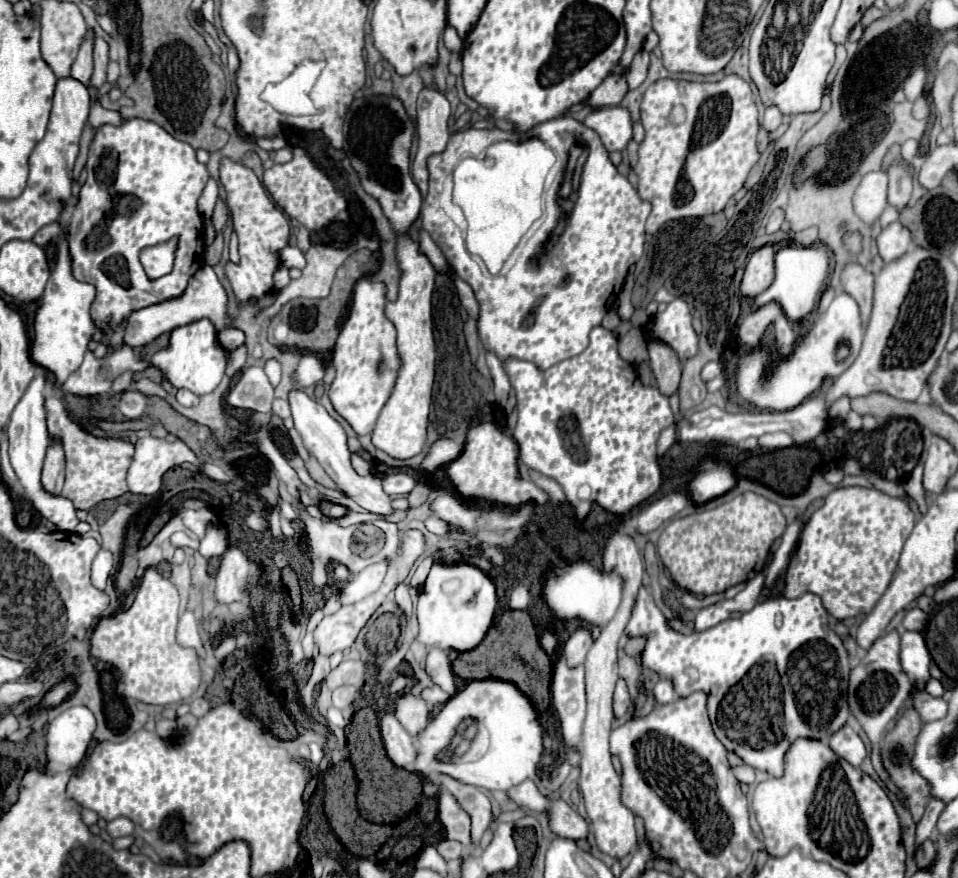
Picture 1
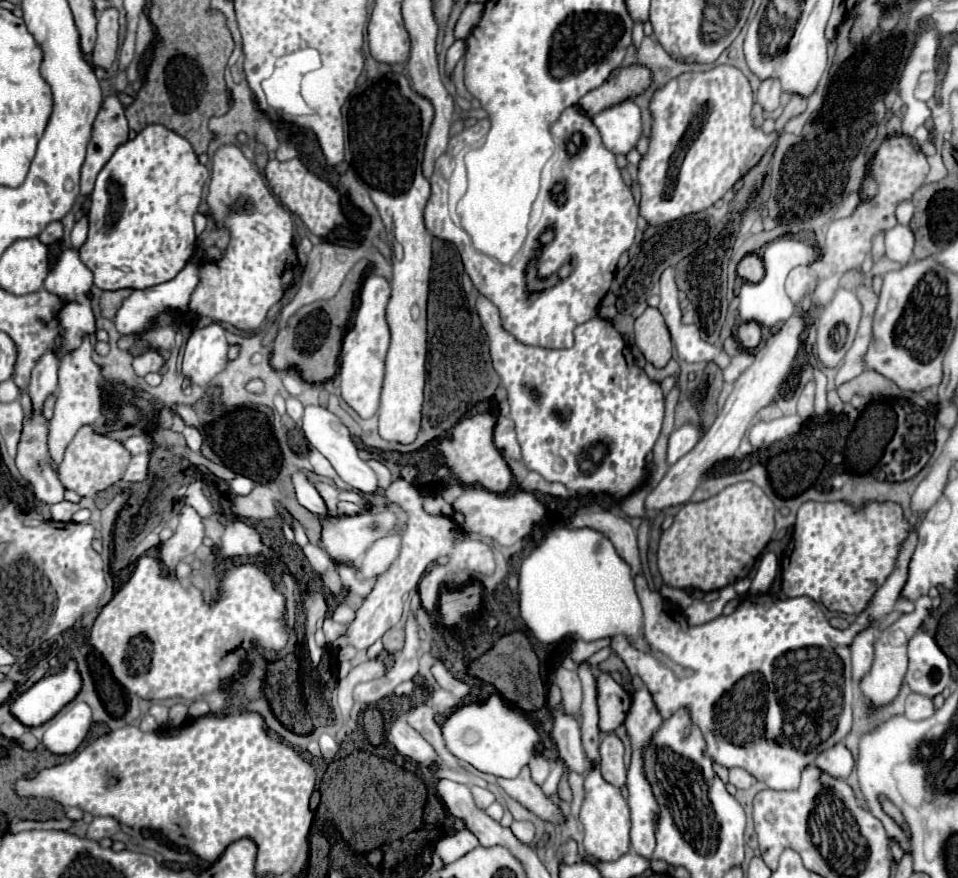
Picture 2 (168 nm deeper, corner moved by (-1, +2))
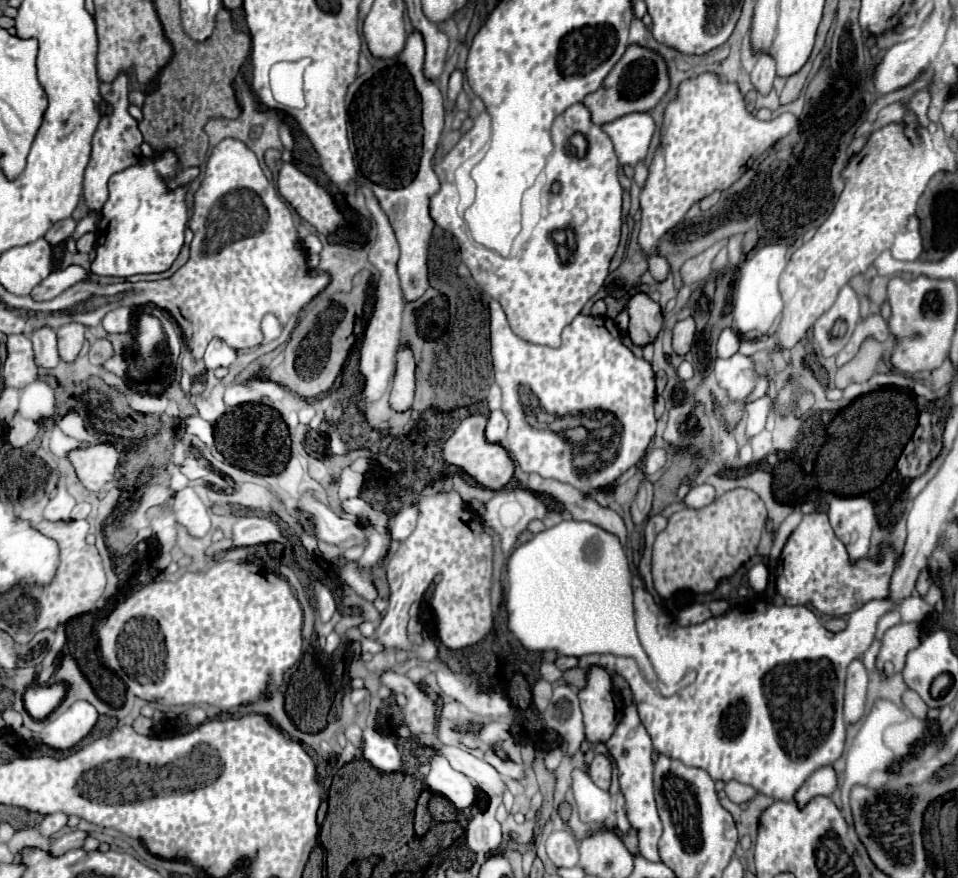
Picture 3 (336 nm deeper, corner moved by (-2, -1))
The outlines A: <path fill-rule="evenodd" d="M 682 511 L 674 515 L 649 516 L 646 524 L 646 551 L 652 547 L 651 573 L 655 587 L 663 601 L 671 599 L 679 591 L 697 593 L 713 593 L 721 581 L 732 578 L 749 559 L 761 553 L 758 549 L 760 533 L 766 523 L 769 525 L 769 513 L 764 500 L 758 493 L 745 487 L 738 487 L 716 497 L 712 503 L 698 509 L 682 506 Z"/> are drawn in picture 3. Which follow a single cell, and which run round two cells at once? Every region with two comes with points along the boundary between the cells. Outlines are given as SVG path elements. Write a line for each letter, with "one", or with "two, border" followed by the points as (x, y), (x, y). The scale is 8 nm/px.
A: two, border (668, 515), (666, 526), (655, 537), (653, 543)

